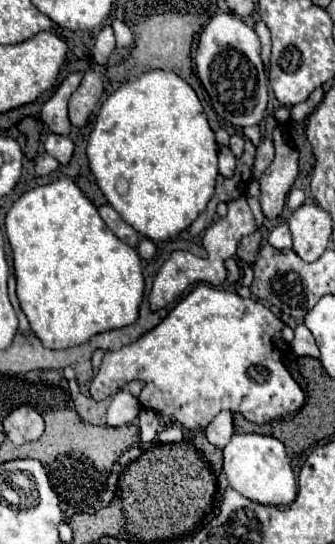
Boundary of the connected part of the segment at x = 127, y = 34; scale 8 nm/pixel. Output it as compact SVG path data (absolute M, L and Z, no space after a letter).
M113 20L113 32L117 38L117 48L129 48L133 44L133 34L131 30L121 22L121 20Z

